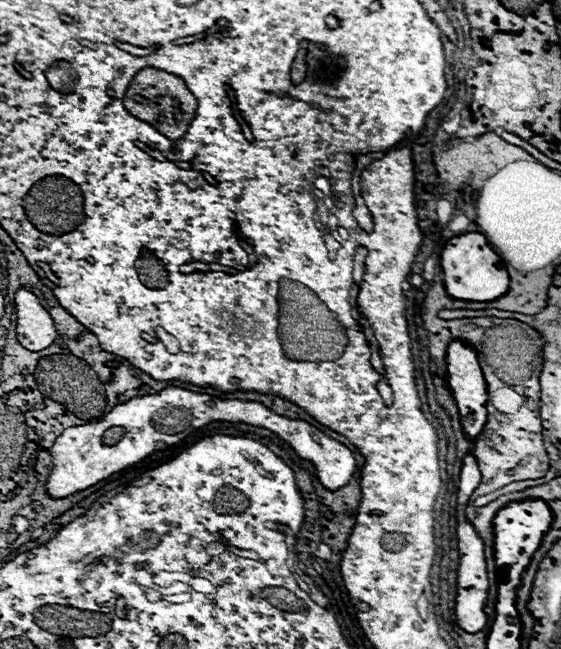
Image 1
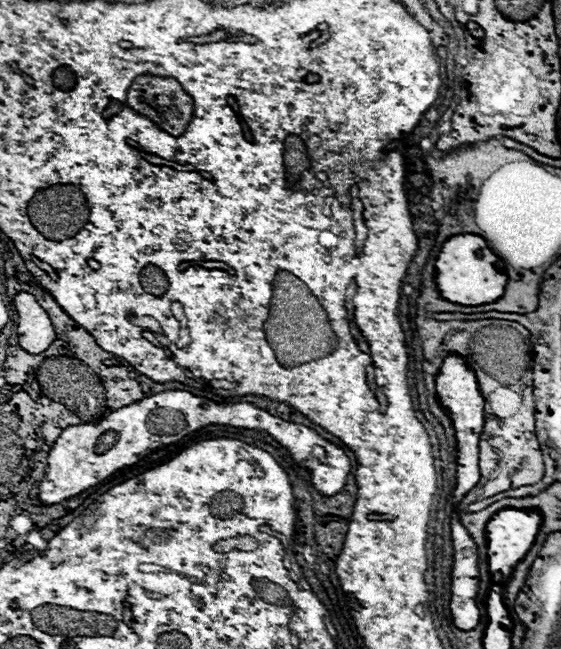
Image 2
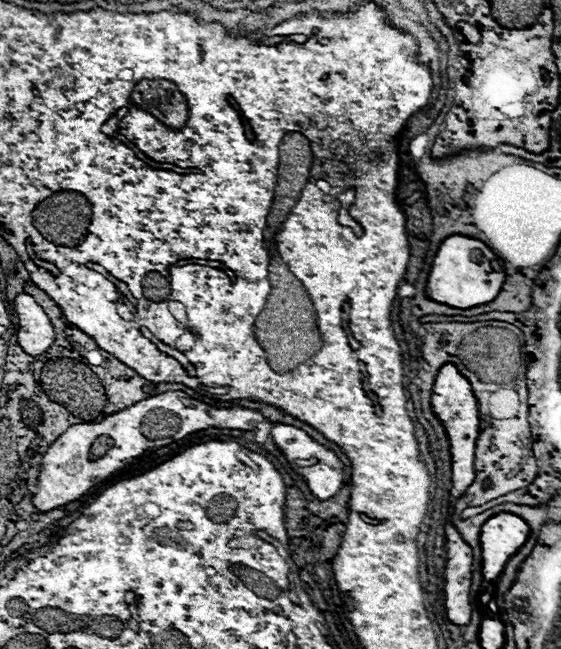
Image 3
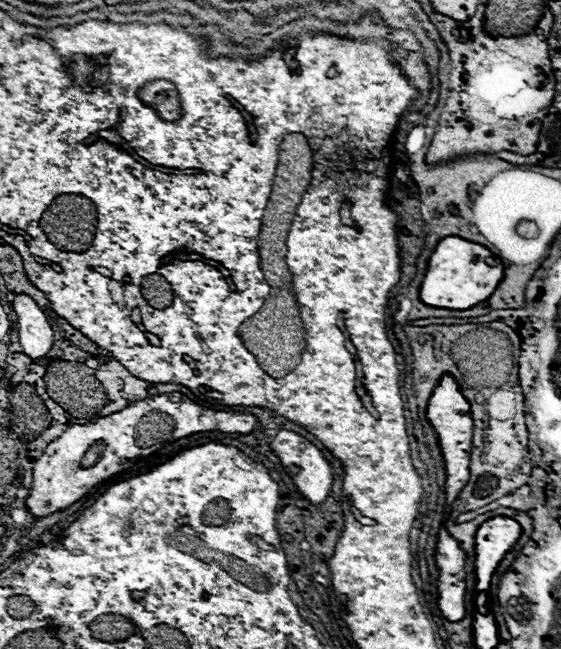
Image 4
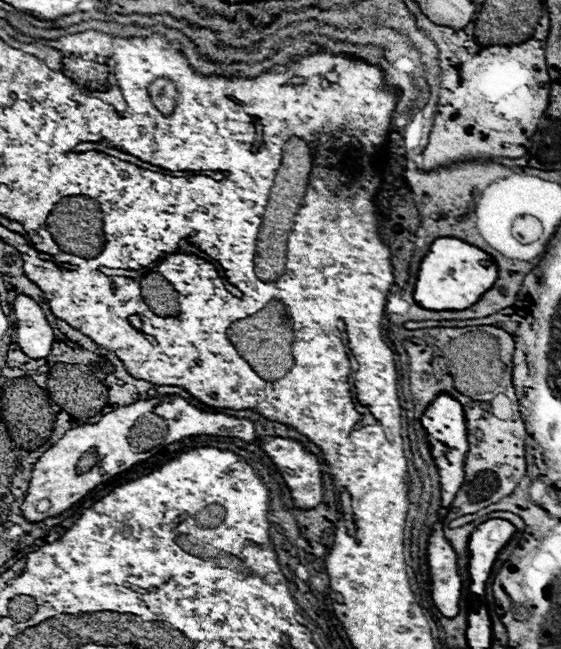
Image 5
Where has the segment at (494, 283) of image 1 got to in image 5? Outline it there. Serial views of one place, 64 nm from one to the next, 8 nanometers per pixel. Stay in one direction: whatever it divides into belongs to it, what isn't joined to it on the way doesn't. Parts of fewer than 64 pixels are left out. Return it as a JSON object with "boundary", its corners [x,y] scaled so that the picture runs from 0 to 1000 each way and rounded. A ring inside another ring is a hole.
{"boundary":[[[777,367],[749,404],[738,462],[759,478],[827,478],[856,462],[859,453],[877,444],[884,428],[888,410],[866,388],[820,367]]]}

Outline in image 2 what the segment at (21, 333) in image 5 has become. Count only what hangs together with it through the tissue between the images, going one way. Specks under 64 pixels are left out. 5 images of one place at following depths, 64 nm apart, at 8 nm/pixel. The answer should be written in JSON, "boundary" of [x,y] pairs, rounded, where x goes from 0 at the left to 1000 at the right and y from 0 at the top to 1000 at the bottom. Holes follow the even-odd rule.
{"boundary":[[[50,450],[25,456],[25,475],[32,481],[32,530],[50,545],[78,542],[100,524],[96,502],[78,475]]]}

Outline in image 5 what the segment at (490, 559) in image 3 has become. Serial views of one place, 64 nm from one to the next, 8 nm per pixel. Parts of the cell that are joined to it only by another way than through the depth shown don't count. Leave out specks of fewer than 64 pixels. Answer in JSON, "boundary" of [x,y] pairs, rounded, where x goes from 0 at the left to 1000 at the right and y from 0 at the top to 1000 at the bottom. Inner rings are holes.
{"boundary":[[[870,801],[856,807],[834,832],[834,851],[841,875],[852,875],[852,881],[834,881],[838,891],[852,891],[852,903],[866,900],[870,884],[877,875],[863,875],[863,869],[881,869],[888,851],[895,841],[916,826],[920,814],[906,801]]]}

